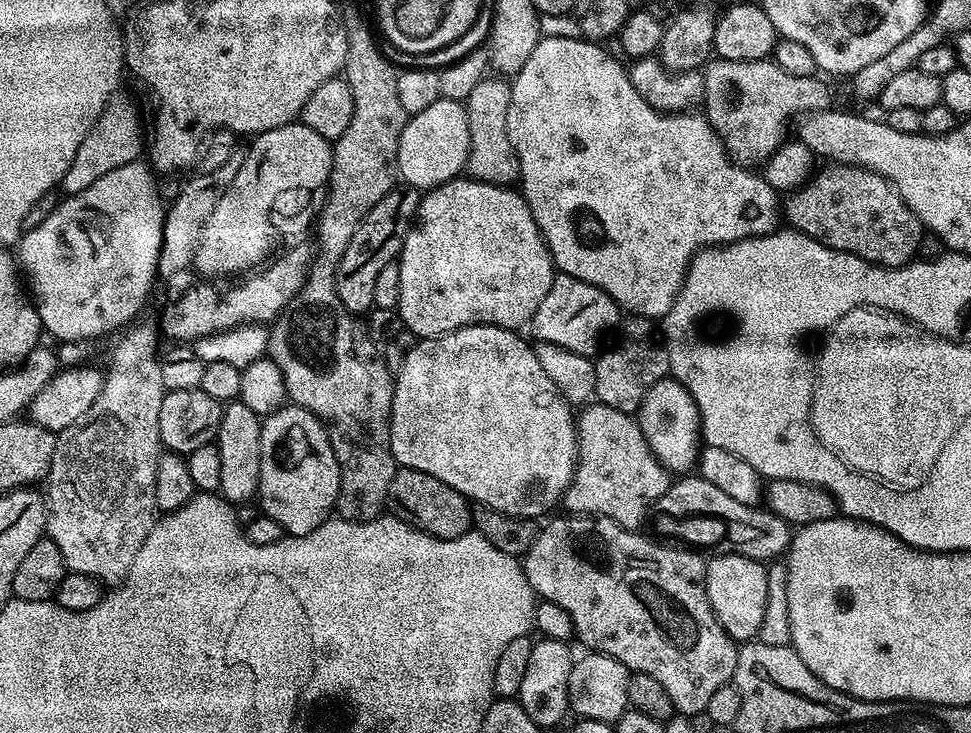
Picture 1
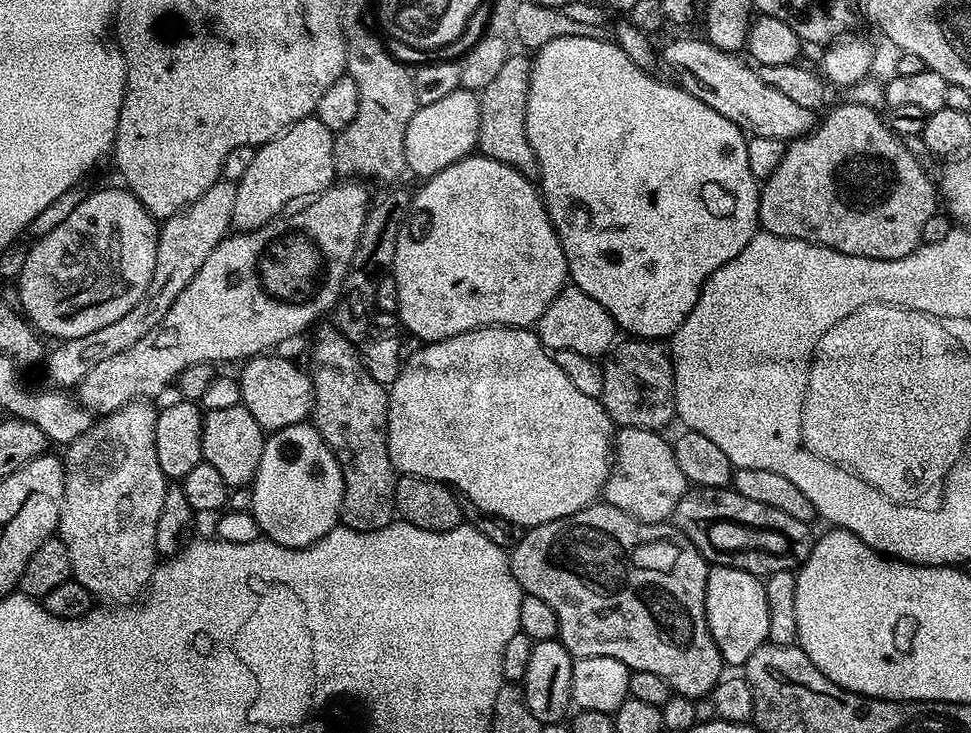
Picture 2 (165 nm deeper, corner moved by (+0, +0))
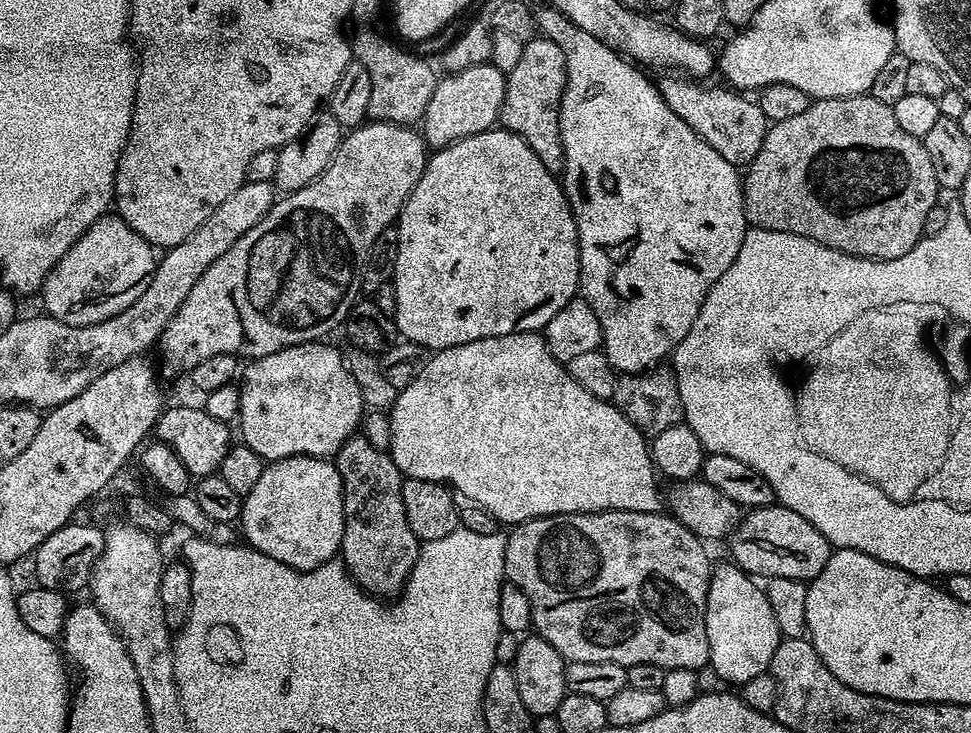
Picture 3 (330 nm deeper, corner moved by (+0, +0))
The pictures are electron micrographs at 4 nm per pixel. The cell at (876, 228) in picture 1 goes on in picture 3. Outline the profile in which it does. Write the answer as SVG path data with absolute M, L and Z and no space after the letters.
M870 94L843 96L833 100L813 99L806 106L806 110L802 110L802 114L797 114L795 118L786 118L786 122L772 124L762 142L762 150L758 150L752 163L747 165L742 176L742 183L744 186L744 213L751 227L798 234L802 238L810 238L827 248L833 248L851 256L861 256L867 260L889 260L909 252L924 236L926 213L938 202L934 166L924 149L923 139L906 134L906 130L902 130L902 126L898 126L898 121L894 119L892 105L878 102L878 98Z

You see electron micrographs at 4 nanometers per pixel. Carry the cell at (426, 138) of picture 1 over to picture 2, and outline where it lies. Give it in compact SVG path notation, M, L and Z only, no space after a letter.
M458 87L439 102L417 107L410 126L406 126L406 168L409 173L427 178L446 170L463 156L473 155L477 147L480 125L480 97L466 88Z

